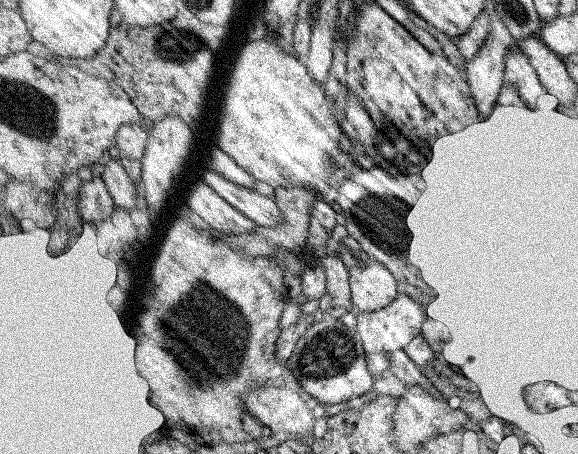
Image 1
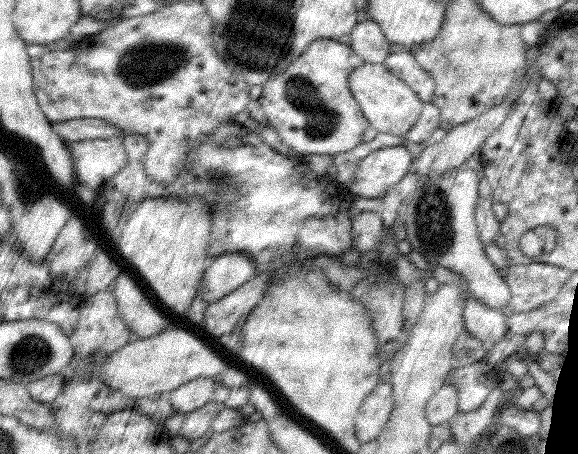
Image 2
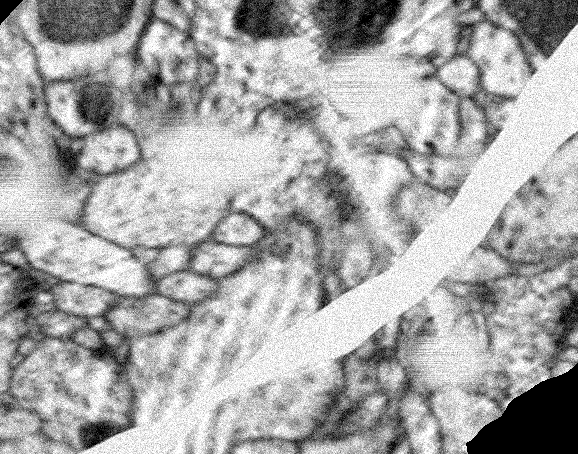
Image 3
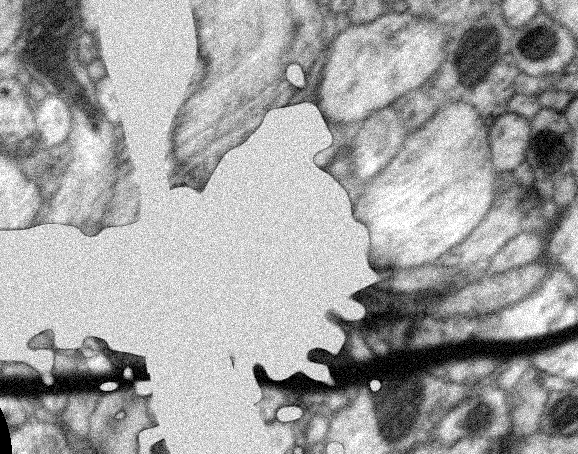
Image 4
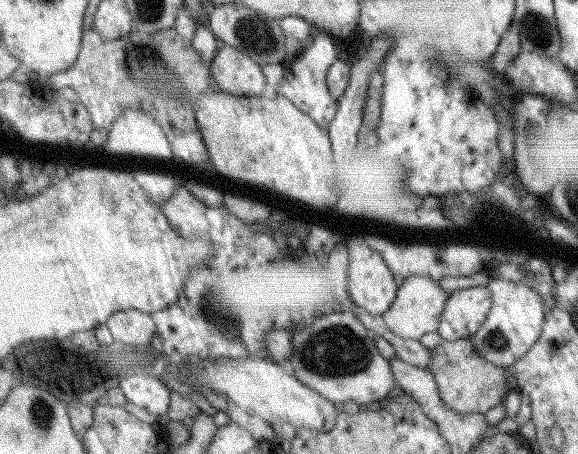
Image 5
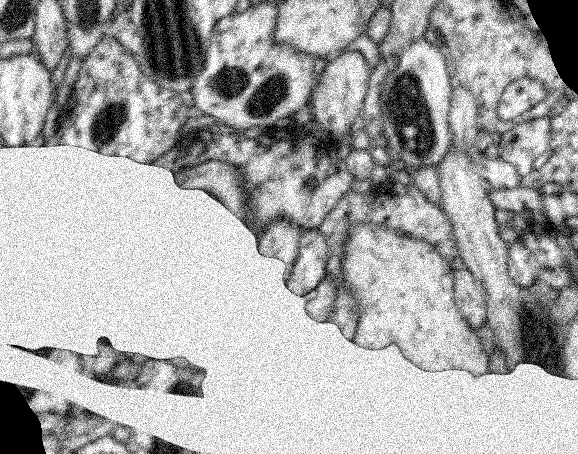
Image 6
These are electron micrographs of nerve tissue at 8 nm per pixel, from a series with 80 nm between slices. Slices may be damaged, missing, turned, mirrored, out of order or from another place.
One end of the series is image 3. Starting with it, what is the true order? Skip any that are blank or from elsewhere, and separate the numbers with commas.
3, 2, 6, 4, 5, 1

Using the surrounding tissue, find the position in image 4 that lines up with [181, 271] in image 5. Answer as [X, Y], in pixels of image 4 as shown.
[206, 149]

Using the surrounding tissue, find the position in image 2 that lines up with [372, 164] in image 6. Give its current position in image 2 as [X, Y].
[376, 232]

